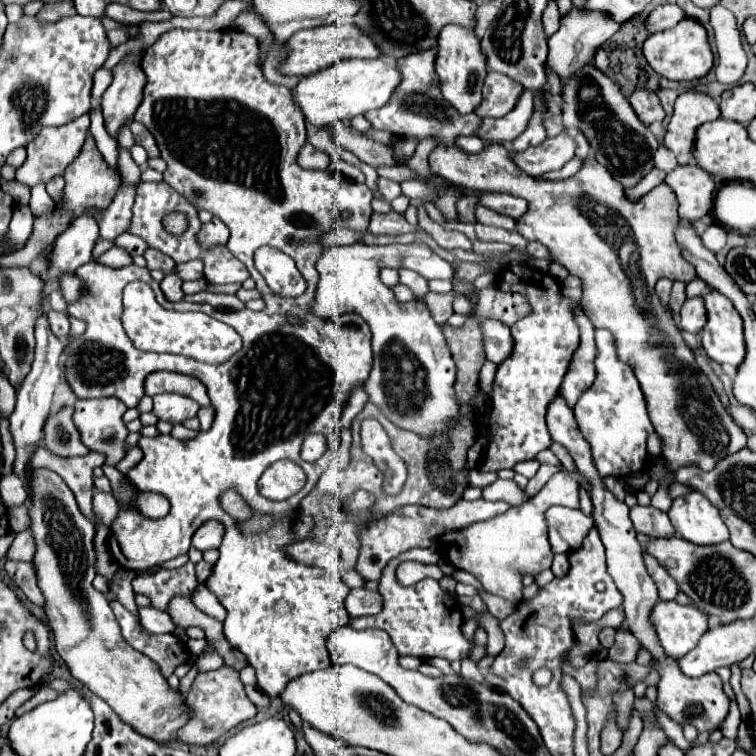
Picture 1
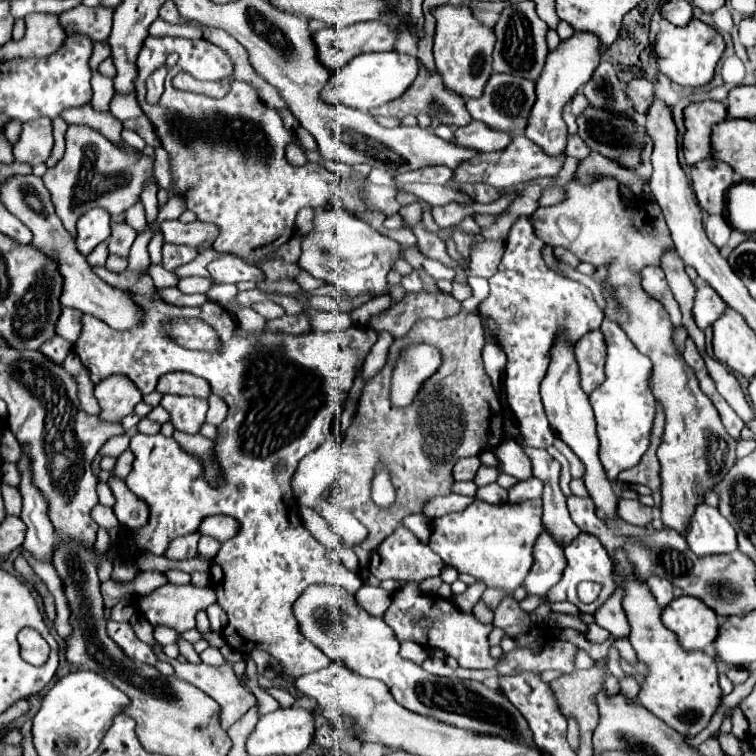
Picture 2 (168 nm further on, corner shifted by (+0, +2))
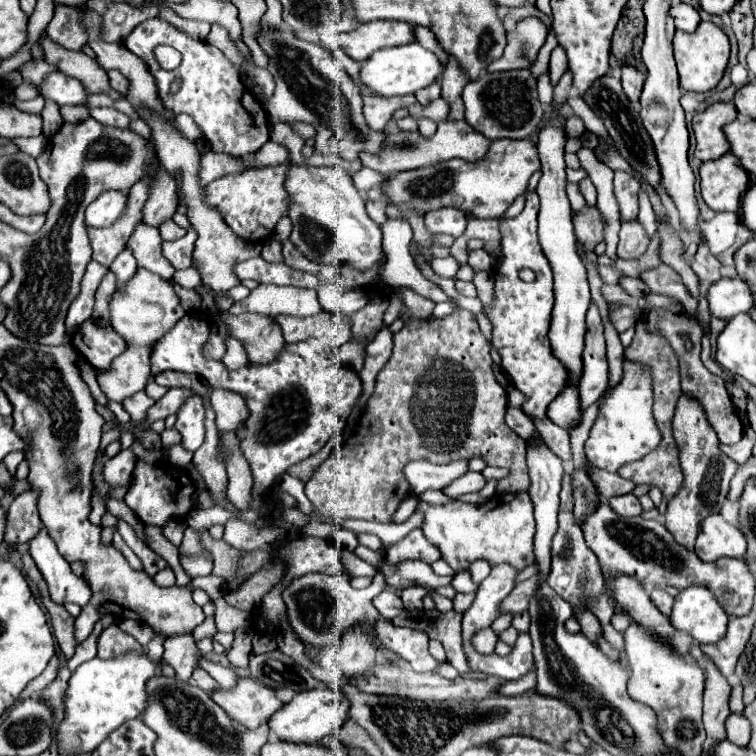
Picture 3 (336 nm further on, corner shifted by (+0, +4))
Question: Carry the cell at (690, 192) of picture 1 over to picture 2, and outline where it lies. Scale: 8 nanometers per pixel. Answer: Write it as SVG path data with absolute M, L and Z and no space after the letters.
M706 158L692 166L692 188L702 210L708 214L722 214L726 192L736 182L734 170L714 158Z

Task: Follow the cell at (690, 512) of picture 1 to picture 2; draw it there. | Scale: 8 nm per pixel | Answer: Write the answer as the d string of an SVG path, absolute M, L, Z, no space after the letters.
M708 504L696 508L696 514L692 516L690 528L686 532L686 542L700 558L728 554L738 548L736 530L718 512L718 508L712 508Z

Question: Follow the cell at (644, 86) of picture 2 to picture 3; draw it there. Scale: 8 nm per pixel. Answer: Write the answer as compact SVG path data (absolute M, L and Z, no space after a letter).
M622 66L622 88L624 88L626 96L630 98L630 102L636 104L640 100L644 80L646 80L646 76L640 70L636 70L634 66Z

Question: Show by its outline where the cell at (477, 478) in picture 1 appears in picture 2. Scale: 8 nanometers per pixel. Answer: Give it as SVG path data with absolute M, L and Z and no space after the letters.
M454 482L452 486L454 494L462 494L462 496L476 496L476 484L474 482Z

